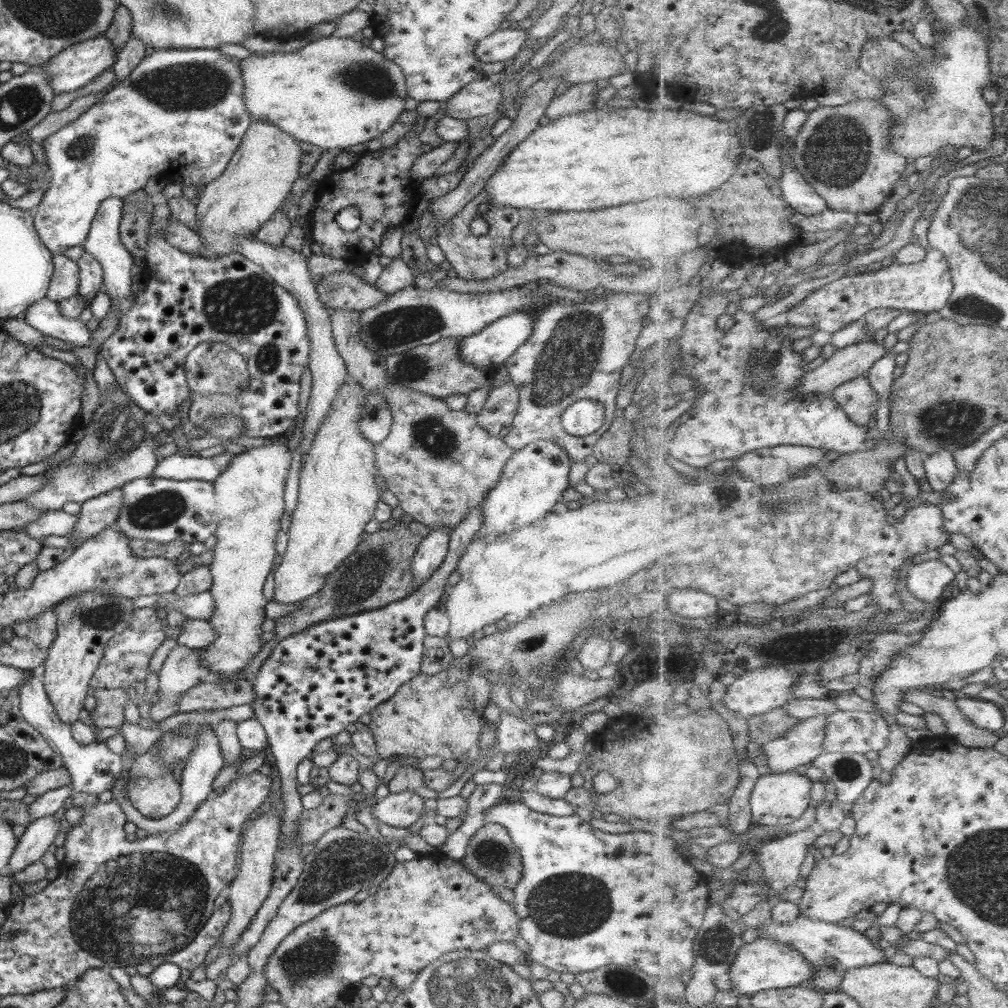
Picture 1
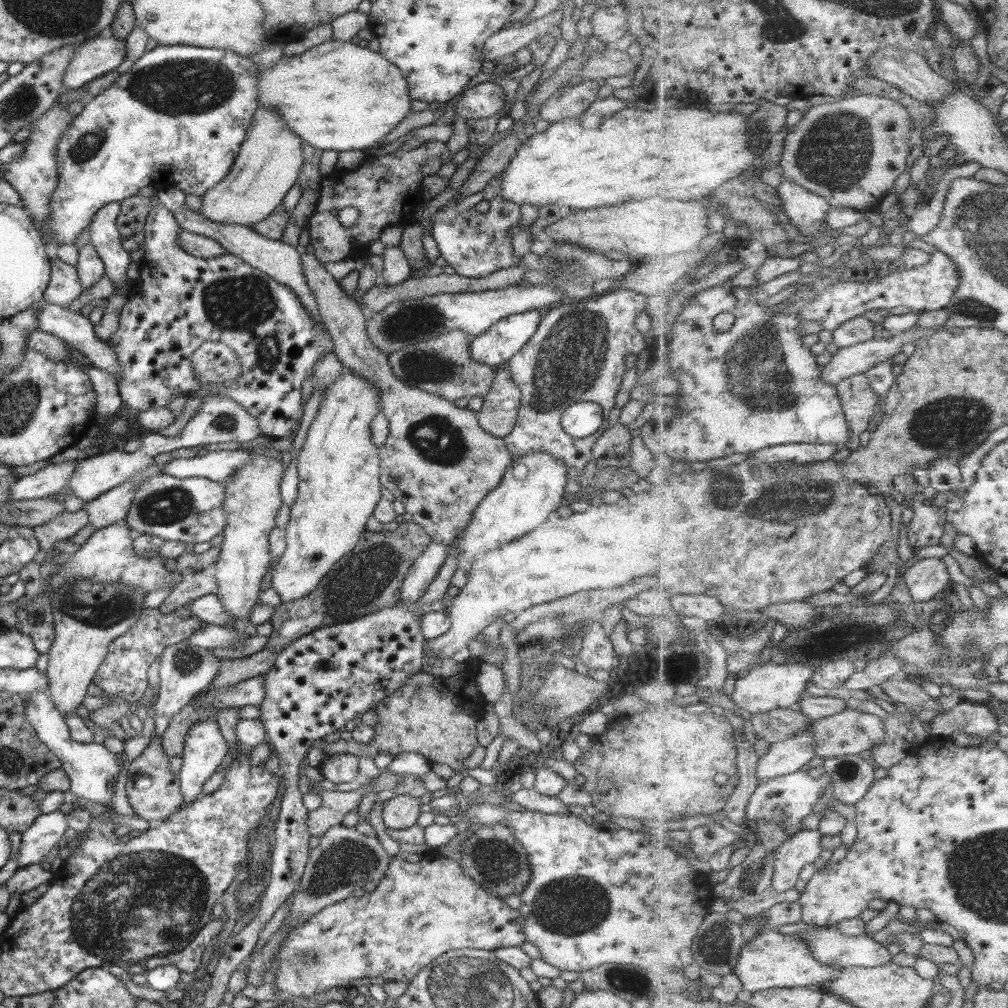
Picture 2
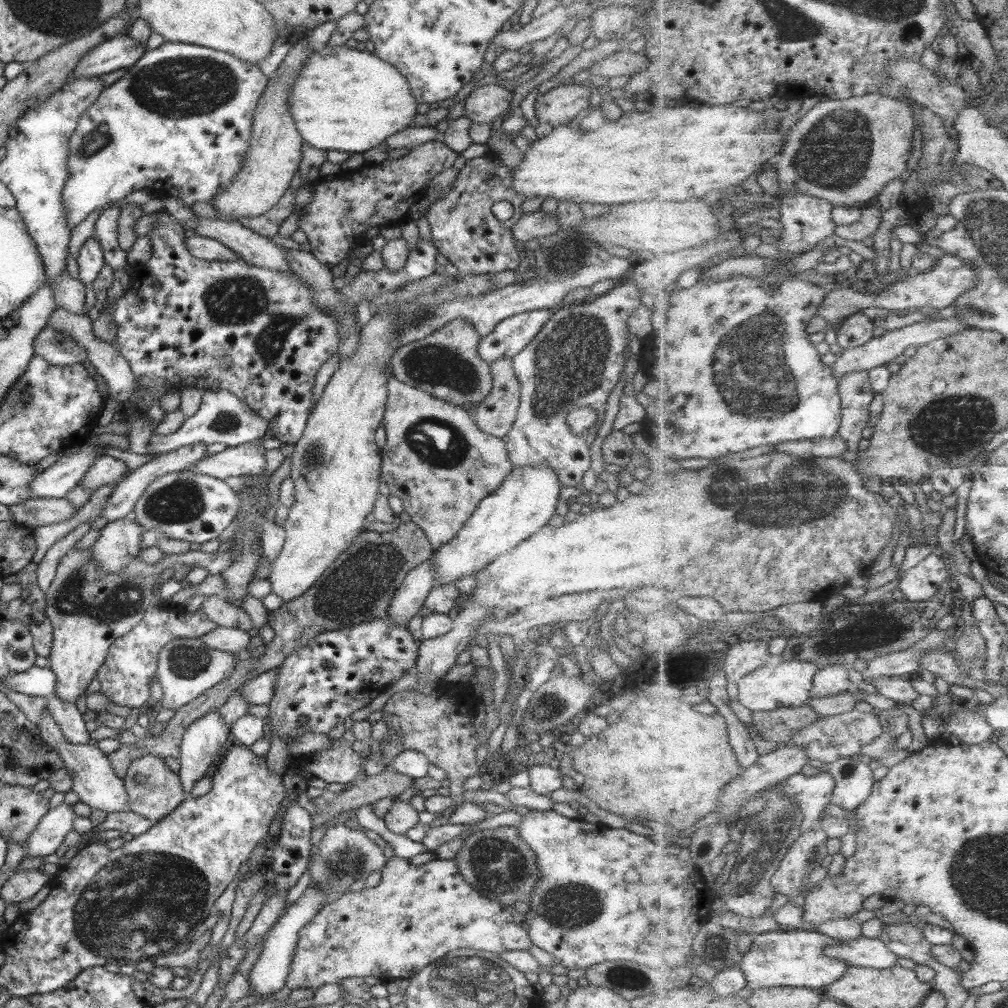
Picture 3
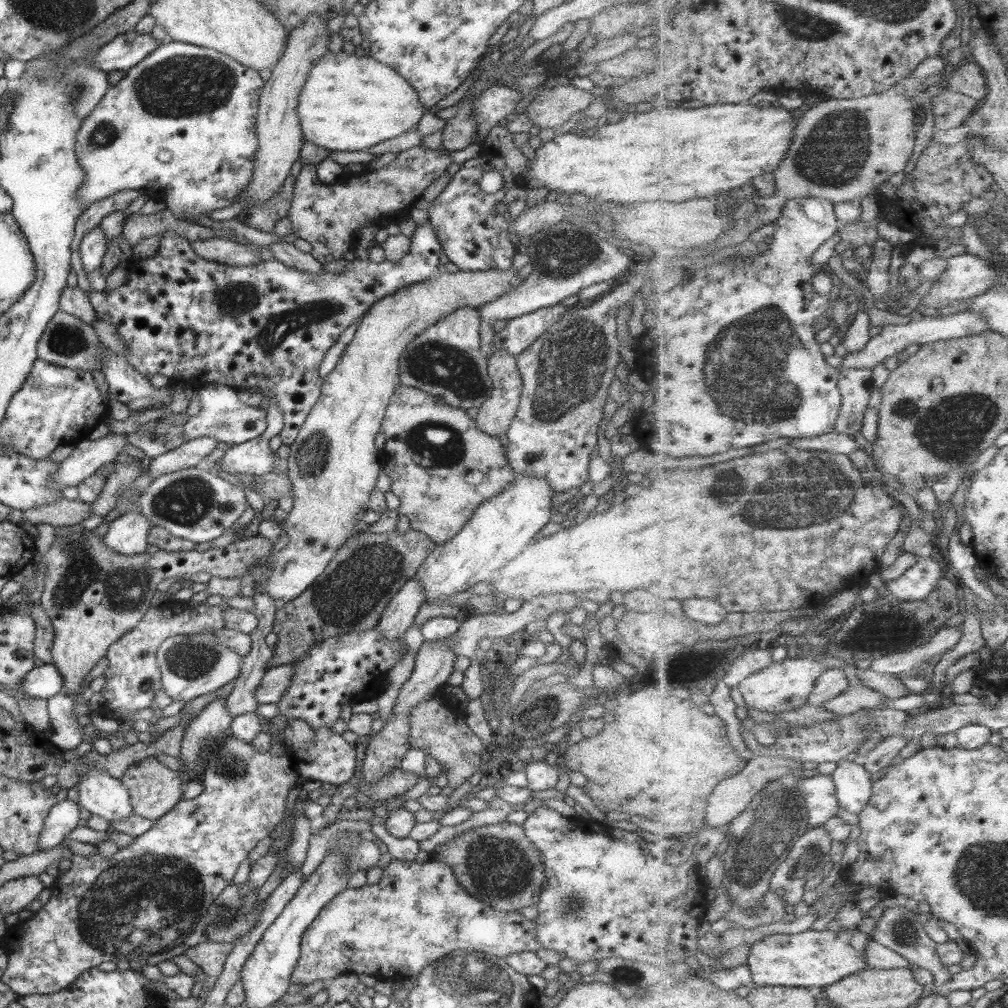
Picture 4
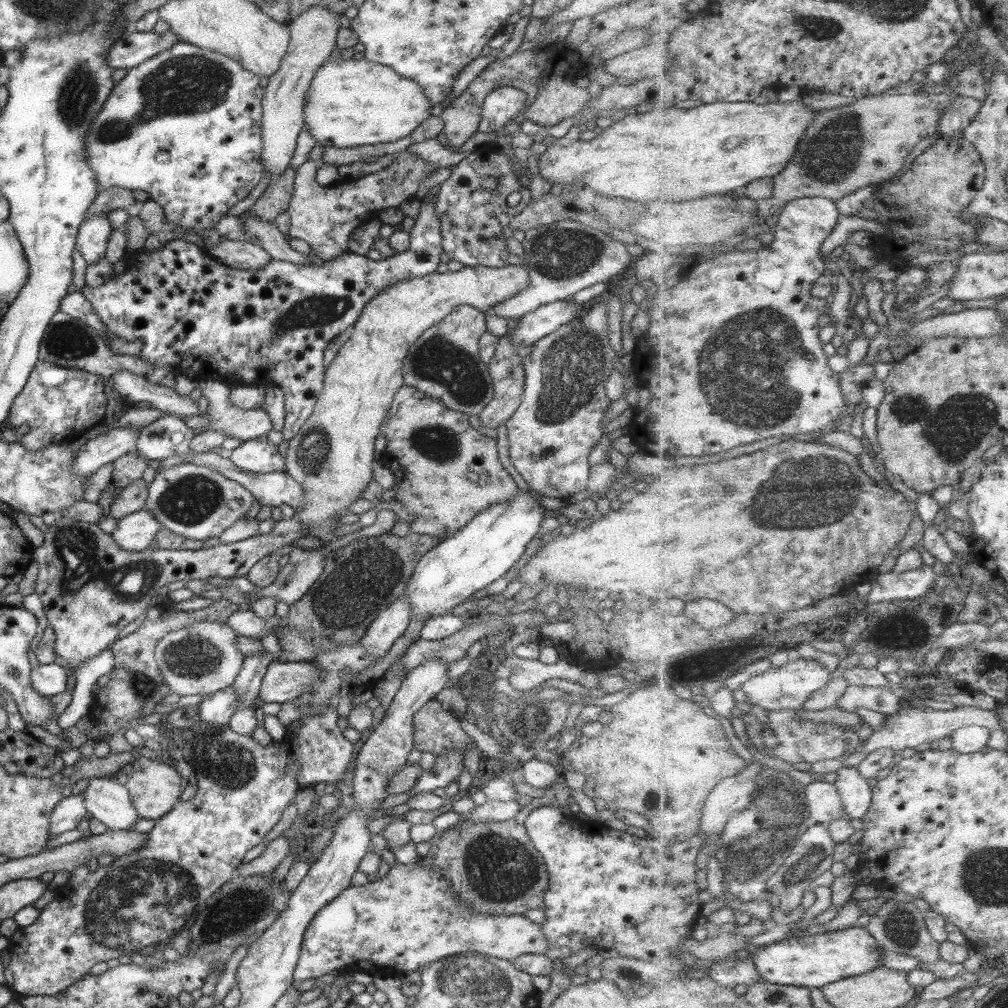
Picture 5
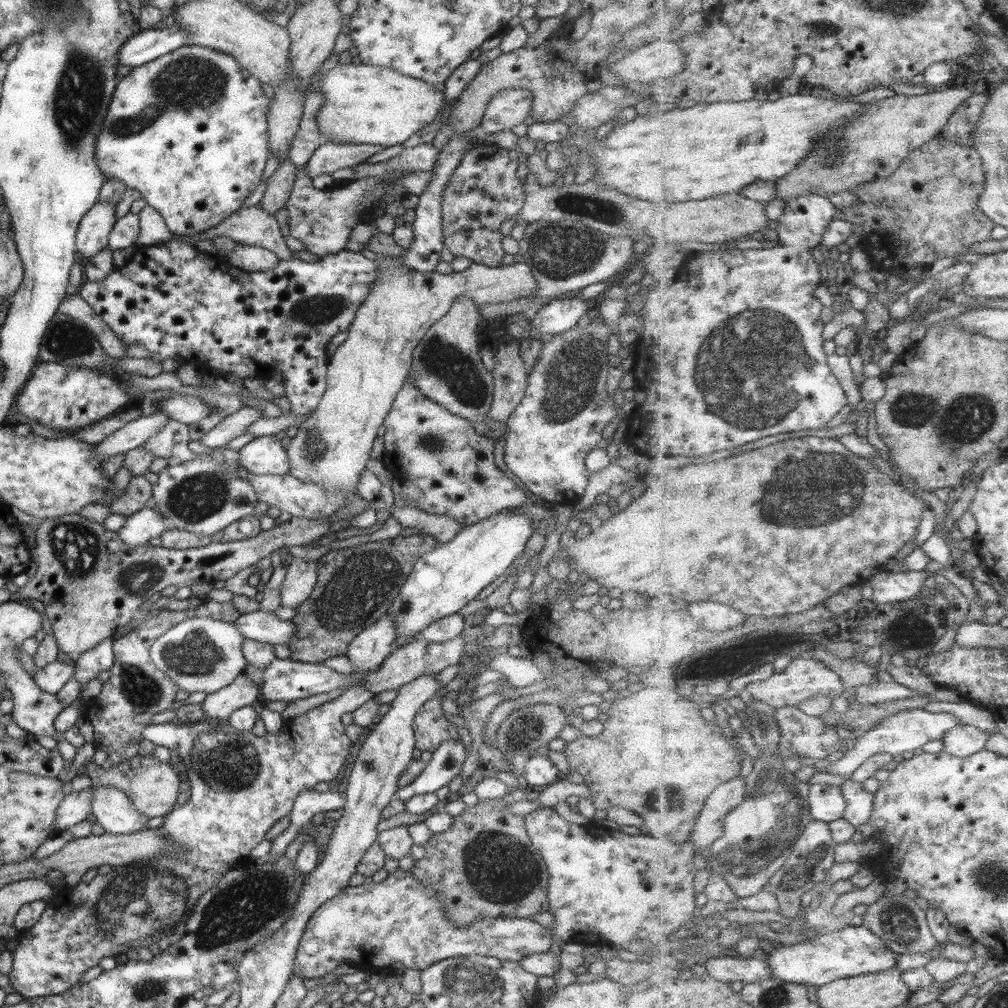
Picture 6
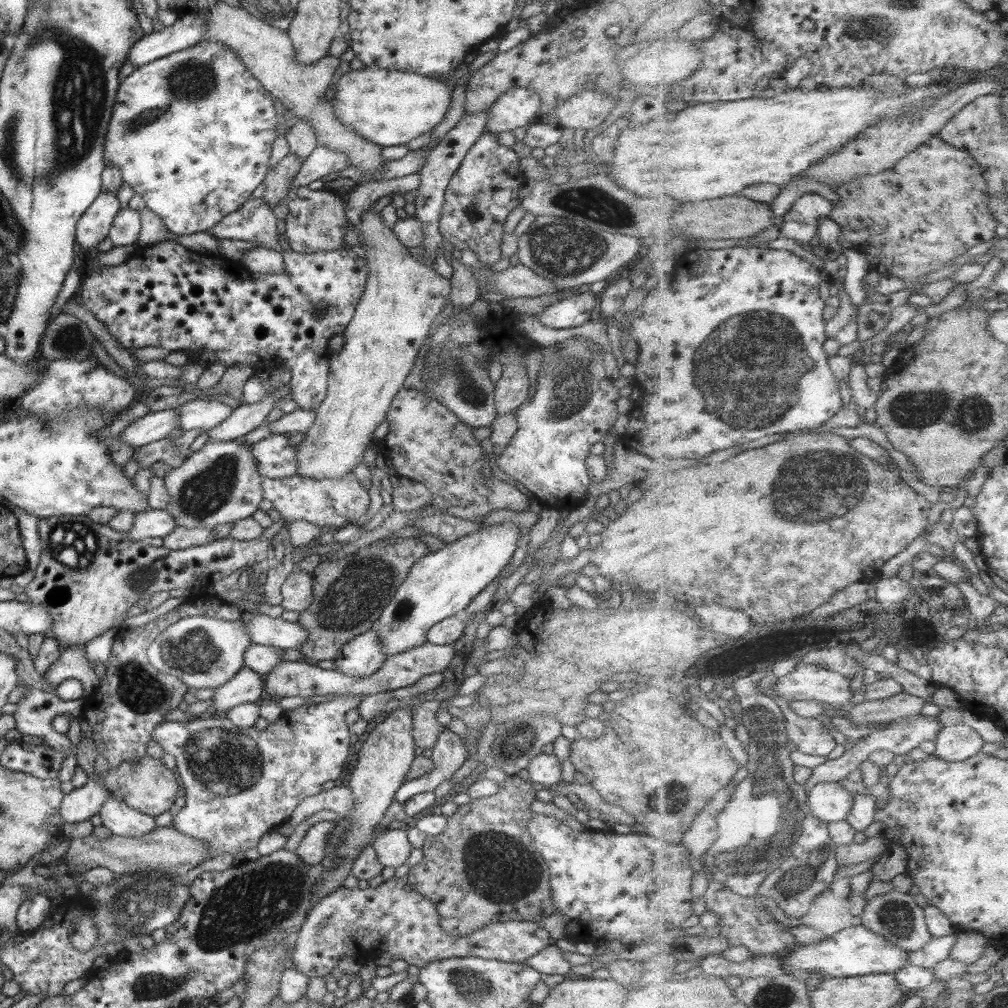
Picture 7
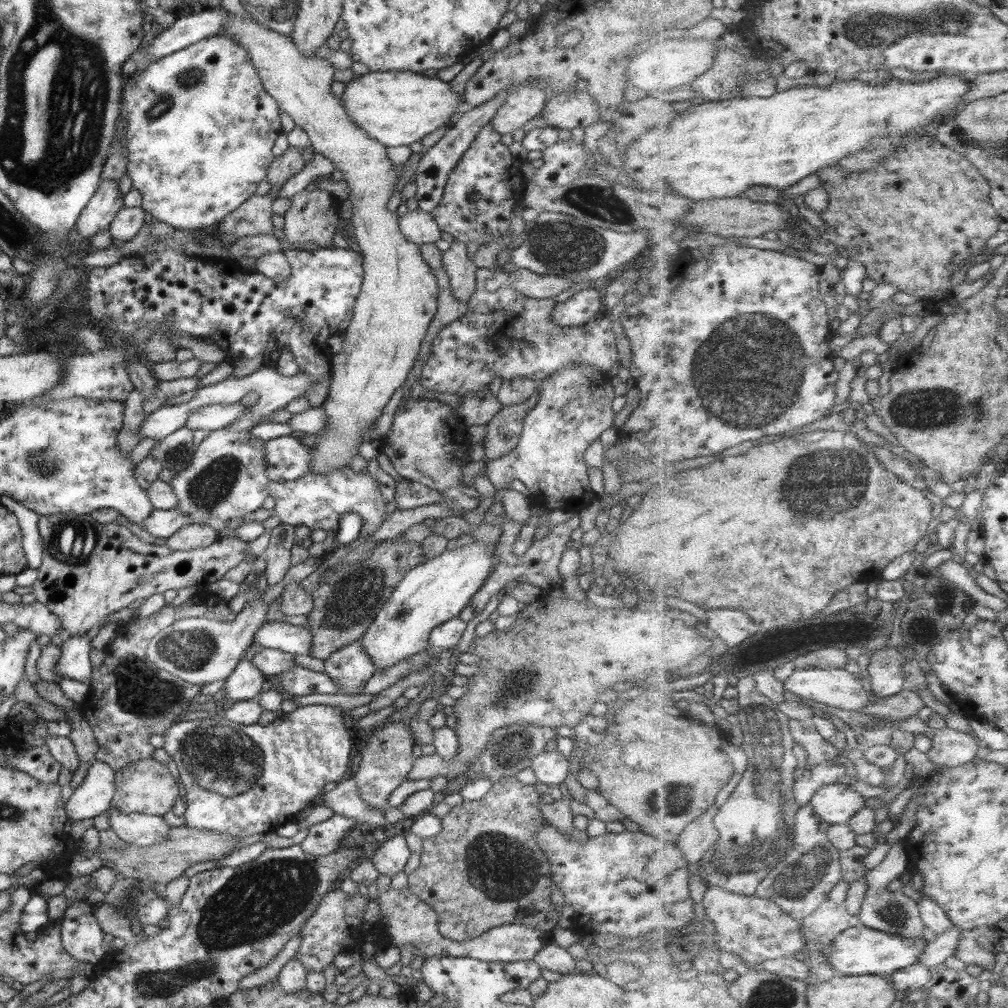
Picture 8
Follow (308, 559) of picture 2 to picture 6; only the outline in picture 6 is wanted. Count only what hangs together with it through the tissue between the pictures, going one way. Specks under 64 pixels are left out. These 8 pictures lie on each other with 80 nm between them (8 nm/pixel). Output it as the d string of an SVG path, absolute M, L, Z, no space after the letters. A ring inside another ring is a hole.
M377 255L375 263L378 275L370 284L367 296L355 311L355 318L345 331L347 338L328 357L325 393L315 410L309 413L306 422L299 425L285 450L289 460L288 473L293 478L301 482L315 483L326 489L339 489L347 494L355 491L360 472L365 469L365 464L370 458L369 450L374 438L377 437L377 428L387 416L395 395L407 382L413 349L423 339L425 332L447 313L453 299L470 298L478 307L485 303L509 302L530 296L536 289L536 280L525 263L491 268L472 262L463 271L449 274L440 274L435 270L426 273L411 270L405 265L400 265L399 257ZM293 559L279 586L280 606L297 609L307 600L316 583L313 560Z

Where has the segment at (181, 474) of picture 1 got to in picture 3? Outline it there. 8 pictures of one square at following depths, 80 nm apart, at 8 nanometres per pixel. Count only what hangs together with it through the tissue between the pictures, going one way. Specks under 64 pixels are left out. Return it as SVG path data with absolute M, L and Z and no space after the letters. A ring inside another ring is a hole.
M267 429L260 439L235 447L225 447L221 452L197 461L195 465L182 468L181 471L191 471L211 475L219 480L235 478L235 476L258 476L262 474L267 464L265 450L261 446L263 438L272 438L274 434Z

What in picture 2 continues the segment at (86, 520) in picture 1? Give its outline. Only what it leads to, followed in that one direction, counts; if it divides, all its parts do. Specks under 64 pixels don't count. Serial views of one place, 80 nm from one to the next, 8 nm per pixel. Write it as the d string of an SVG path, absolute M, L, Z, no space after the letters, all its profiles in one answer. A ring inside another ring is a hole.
M149 461L149 466L134 474L130 480L110 488L98 498L89 500L84 504L88 514L88 524L97 530L107 525L123 523L140 482L161 472L162 466Z

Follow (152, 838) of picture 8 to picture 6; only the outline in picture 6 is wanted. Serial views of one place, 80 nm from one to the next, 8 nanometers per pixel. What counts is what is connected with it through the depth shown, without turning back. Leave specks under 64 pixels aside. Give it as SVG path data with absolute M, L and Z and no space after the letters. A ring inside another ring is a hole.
M91 787L91 814L104 833L127 835L147 829L148 819L137 813L123 791Z

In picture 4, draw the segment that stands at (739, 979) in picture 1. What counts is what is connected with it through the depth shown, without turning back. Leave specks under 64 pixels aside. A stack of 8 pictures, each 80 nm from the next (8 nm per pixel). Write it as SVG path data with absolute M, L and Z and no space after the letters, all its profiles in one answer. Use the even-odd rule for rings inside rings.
M857 928L843 934L827 929L821 932L808 929L801 934L775 934L751 946L747 964L753 973L755 986L800 986L818 991L871 967L865 956L871 940Z

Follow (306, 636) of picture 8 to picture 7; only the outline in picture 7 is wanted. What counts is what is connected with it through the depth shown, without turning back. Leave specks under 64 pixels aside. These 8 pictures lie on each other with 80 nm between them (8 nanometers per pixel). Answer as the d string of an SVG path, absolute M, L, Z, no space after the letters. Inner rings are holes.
M252 613L244 624L250 642L261 646L274 646L281 650L300 650L307 638L307 631L299 623L291 623L281 617Z

